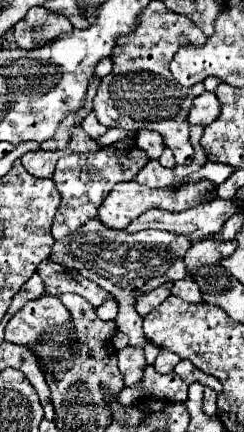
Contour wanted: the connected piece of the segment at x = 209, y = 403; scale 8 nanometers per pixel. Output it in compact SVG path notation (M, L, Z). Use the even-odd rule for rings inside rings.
M204 388L204 414L214 416L216 414L216 392L212 388Z

